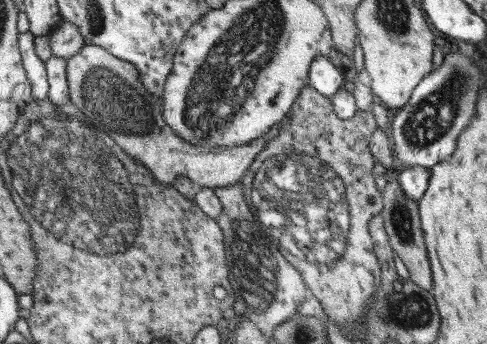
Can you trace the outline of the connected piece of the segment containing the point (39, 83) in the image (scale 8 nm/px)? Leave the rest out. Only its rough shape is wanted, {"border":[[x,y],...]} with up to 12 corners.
{"border":[[20,34],[20,49],[34,101],[48,101],[46,63],[37,55],[36,35]]}

